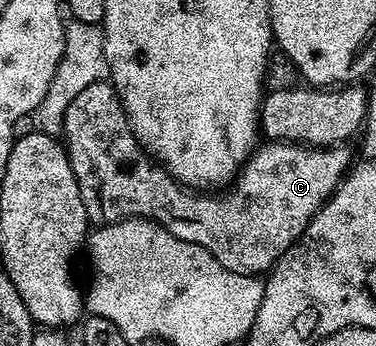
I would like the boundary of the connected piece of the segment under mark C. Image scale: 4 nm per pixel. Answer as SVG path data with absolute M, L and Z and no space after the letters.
M106 81L88 85L88 89L76 93L76 101L68 105L66 115L62 119L61 130L66 131L64 146L67 155L70 156L72 173L78 182L80 197L86 206L87 220L91 224L117 223L123 218L124 213L149 217L155 223L166 227L176 237L206 247L224 269L255 277L269 272L281 255L301 237L314 214L334 194L335 187L346 178L352 166L349 146L346 145L317 147L300 142L266 141L247 159L232 186L226 189L231 191L223 190L218 193L223 195L191 189L171 177L165 167L150 161L126 163L122 167L121 161L118 160L118 135L129 136L130 123L126 119L126 110L118 100L117 93Z

